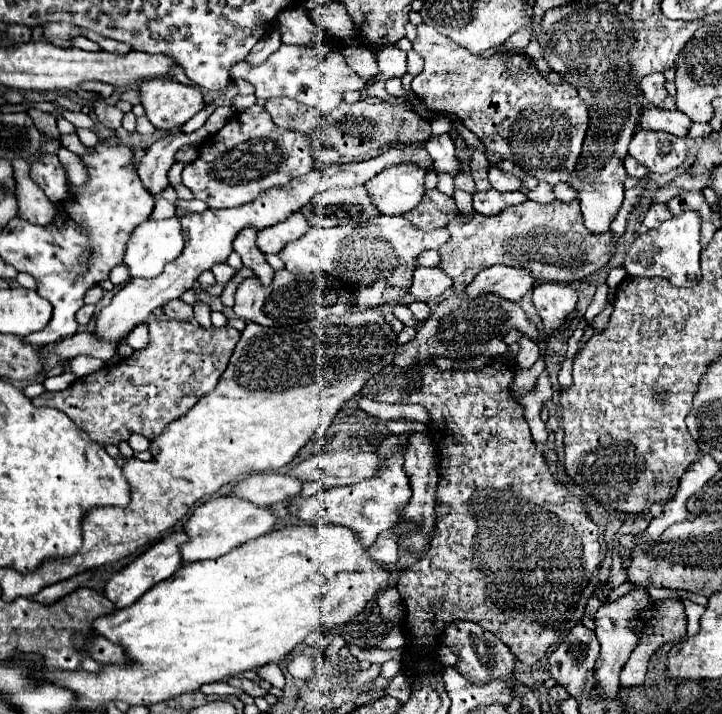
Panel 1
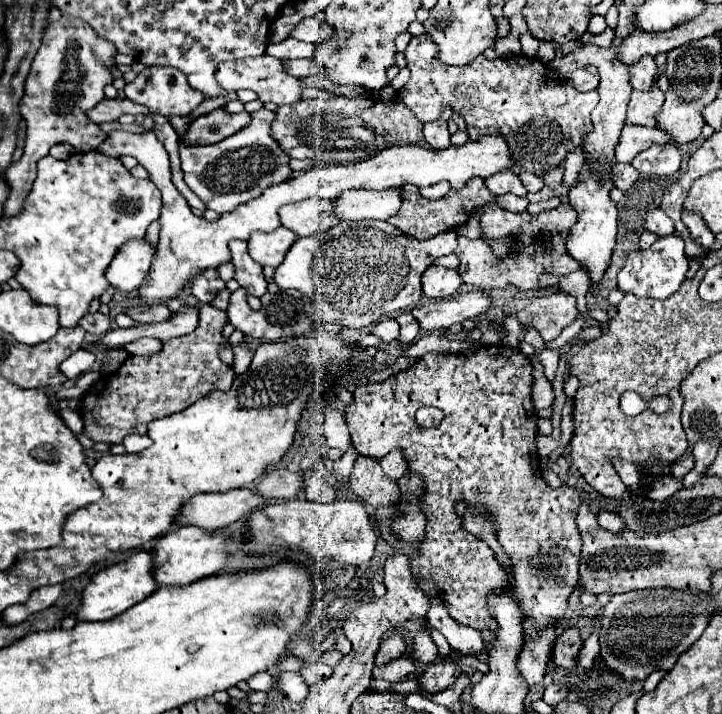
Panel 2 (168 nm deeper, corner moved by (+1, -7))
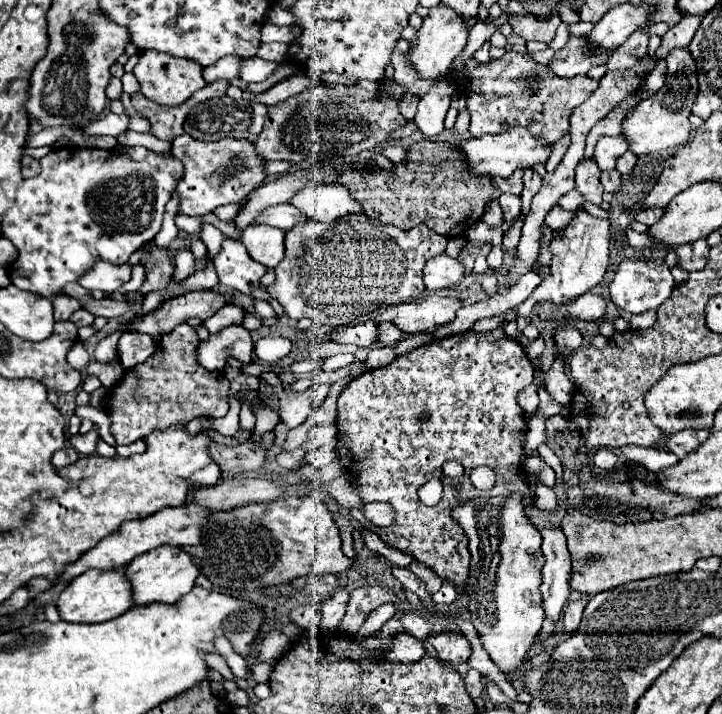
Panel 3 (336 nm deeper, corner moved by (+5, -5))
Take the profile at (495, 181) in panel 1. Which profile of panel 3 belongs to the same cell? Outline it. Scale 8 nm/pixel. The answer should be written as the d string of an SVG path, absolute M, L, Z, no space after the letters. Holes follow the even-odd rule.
M514 171L510 177L500 179L500 177L492 177L492 183L498 191L502 193L514 193L520 195L522 193L522 171Z

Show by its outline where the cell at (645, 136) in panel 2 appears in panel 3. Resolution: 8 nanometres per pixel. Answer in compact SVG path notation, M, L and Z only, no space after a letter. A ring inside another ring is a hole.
M624 135L600 137L594 149L594 159L600 169L614 169L616 159L626 151L628 151L628 139L624 139Z

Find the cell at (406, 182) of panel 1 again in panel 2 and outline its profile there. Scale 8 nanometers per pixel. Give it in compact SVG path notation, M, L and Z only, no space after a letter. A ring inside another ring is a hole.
M386 189L386 191L344 191L334 199L334 215L340 221L348 219L380 219L386 221L396 213L402 205L402 191L400 189Z

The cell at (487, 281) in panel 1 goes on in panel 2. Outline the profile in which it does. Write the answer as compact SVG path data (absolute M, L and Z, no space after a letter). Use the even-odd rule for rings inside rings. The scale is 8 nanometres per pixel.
M464 291L454 297L442 301L428 301L426 305L418 305L412 309L420 329L448 329L450 325L462 323L464 319L474 319L490 309L490 293L488 291Z

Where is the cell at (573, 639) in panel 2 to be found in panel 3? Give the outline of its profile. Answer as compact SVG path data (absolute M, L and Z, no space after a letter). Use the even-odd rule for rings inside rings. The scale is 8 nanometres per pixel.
M584 595L580 601L574 601L574 603L568 603L568 607L564 609L564 615L562 615L562 621L564 621L564 629L568 633L574 633L580 625L580 619L582 619L582 611L588 603L588 595Z

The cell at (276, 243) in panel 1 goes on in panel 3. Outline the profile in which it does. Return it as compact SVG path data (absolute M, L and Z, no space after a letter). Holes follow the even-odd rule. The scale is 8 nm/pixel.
M254 223L242 231L240 241L246 245L250 257L264 267L276 267L284 259L284 235L278 227Z

